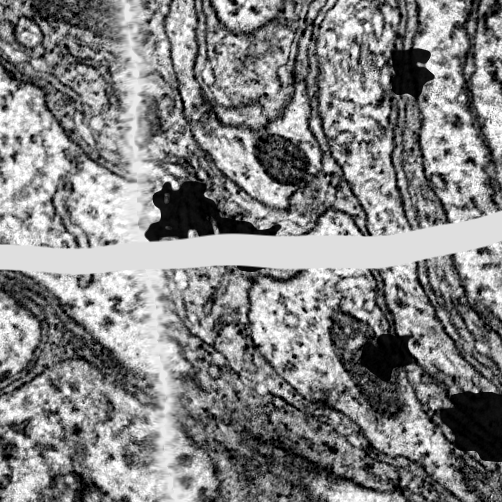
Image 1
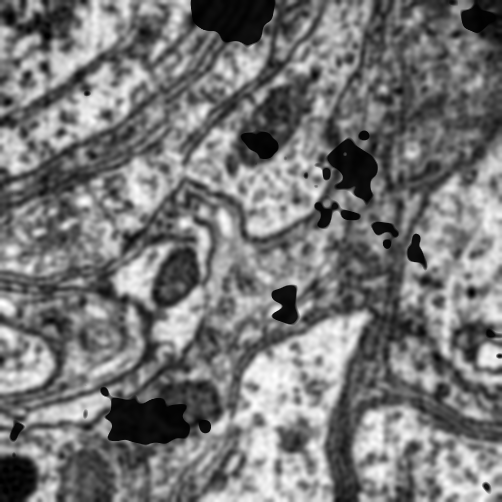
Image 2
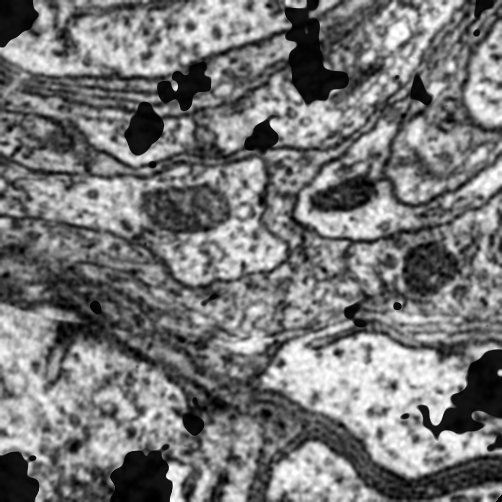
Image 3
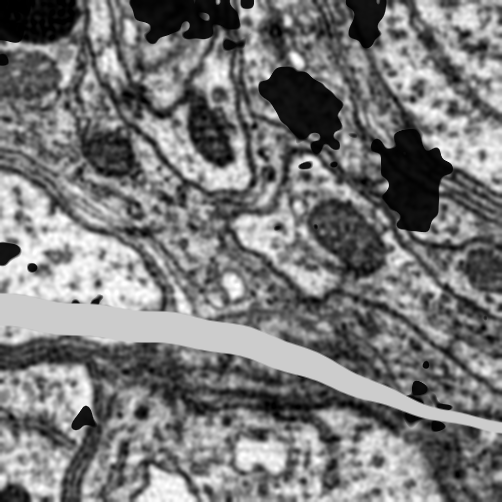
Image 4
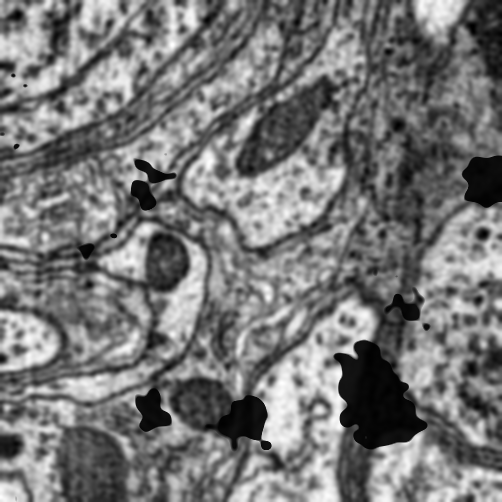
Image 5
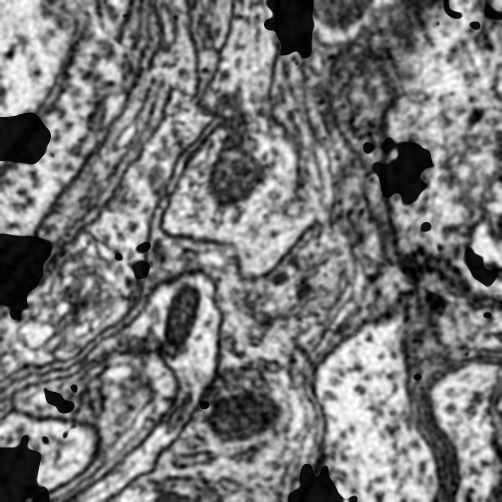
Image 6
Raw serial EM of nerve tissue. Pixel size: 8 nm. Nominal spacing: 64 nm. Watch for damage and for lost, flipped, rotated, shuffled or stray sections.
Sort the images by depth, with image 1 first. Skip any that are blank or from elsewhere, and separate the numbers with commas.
1, 5, 2, 6, 3, 4

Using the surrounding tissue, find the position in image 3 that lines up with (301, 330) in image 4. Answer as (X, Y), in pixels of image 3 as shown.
(173, 303)

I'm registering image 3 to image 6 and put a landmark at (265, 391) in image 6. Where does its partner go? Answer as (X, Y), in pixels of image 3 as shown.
(392, 289)

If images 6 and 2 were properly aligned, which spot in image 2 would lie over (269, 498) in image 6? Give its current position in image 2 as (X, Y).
(161, 489)

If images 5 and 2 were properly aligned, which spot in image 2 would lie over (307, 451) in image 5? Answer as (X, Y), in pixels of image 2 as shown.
(298, 427)

